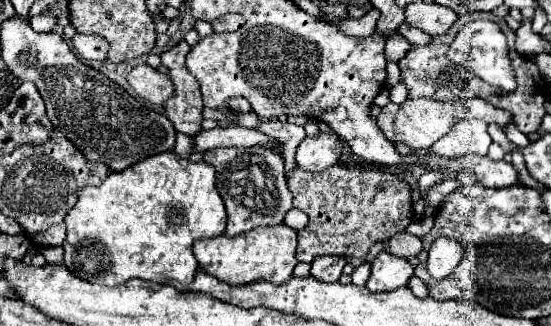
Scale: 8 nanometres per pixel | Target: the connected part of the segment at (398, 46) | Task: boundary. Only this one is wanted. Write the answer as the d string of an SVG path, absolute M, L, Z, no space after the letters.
M403 36L387 38L387 44L385 44L385 56L387 56L387 60L399 62L399 60L405 56L405 50L407 50L409 46L411 46L411 44L409 44Z

